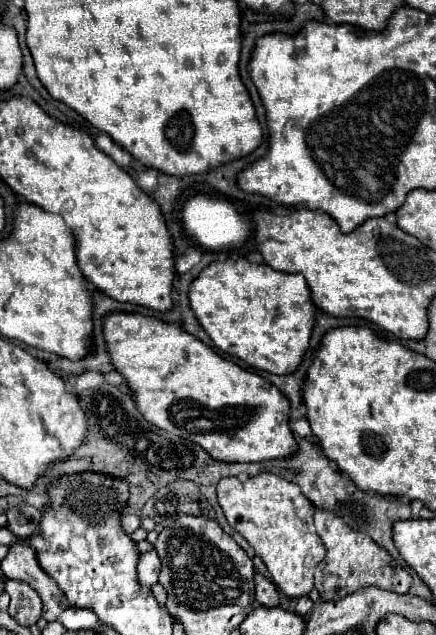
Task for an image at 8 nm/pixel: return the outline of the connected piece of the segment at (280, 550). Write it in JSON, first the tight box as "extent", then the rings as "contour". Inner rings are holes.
{"extent":[218,473,326,597],"contour":[[[260,473],[256,477],[248,477],[246,481],[226,477],[218,483],[218,503],[228,523],[266,563],[272,581],[280,591],[288,597],[302,597],[312,591],[314,569],[326,555],[326,549],[314,529],[314,505],[302,495],[298,485],[274,473]]]}

